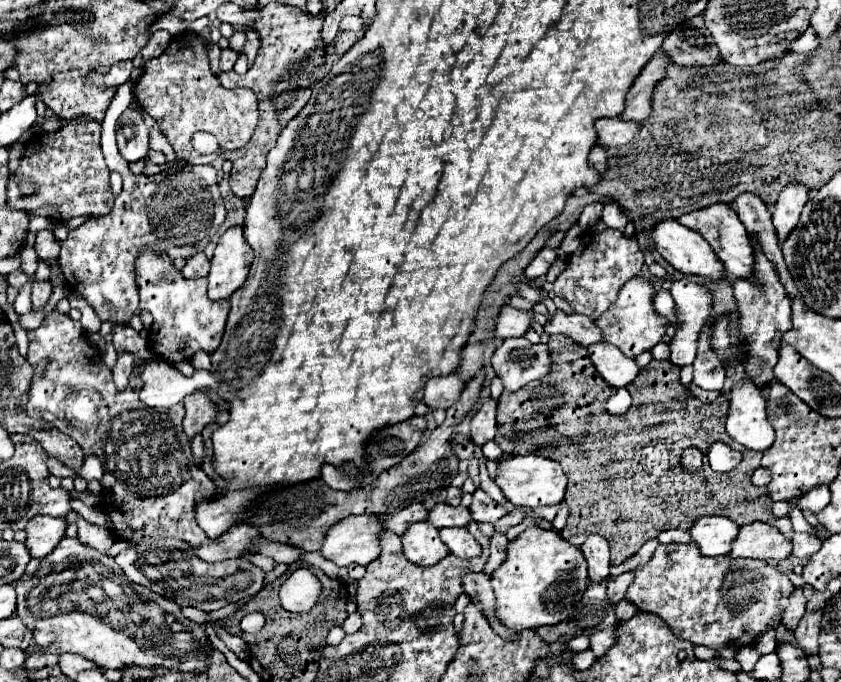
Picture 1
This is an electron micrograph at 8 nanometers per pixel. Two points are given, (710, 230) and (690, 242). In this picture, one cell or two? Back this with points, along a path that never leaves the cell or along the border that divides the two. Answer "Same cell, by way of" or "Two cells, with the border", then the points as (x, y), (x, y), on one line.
Two cells, with the border (678, 220), (685, 227), (700, 233), (701, 237), (709, 243), (711, 249), (715, 251), (717, 257), (723, 262), (729, 278)

